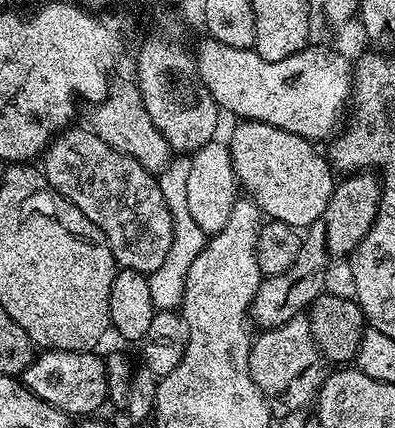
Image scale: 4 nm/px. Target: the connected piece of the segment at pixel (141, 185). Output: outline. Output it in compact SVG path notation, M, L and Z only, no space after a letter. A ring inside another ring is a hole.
M74 125L61 132L46 148L40 159L40 170L67 201L76 205L76 209L80 209L88 221L101 229L119 268L127 267L133 271L149 273L164 265L164 257L168 257L168 249L172 245L174 221L170 217L170 206L158 188L157 178L146 171L140 161L112 149L112 145L100 141L100 137L96 137L93 131L81 131Z

